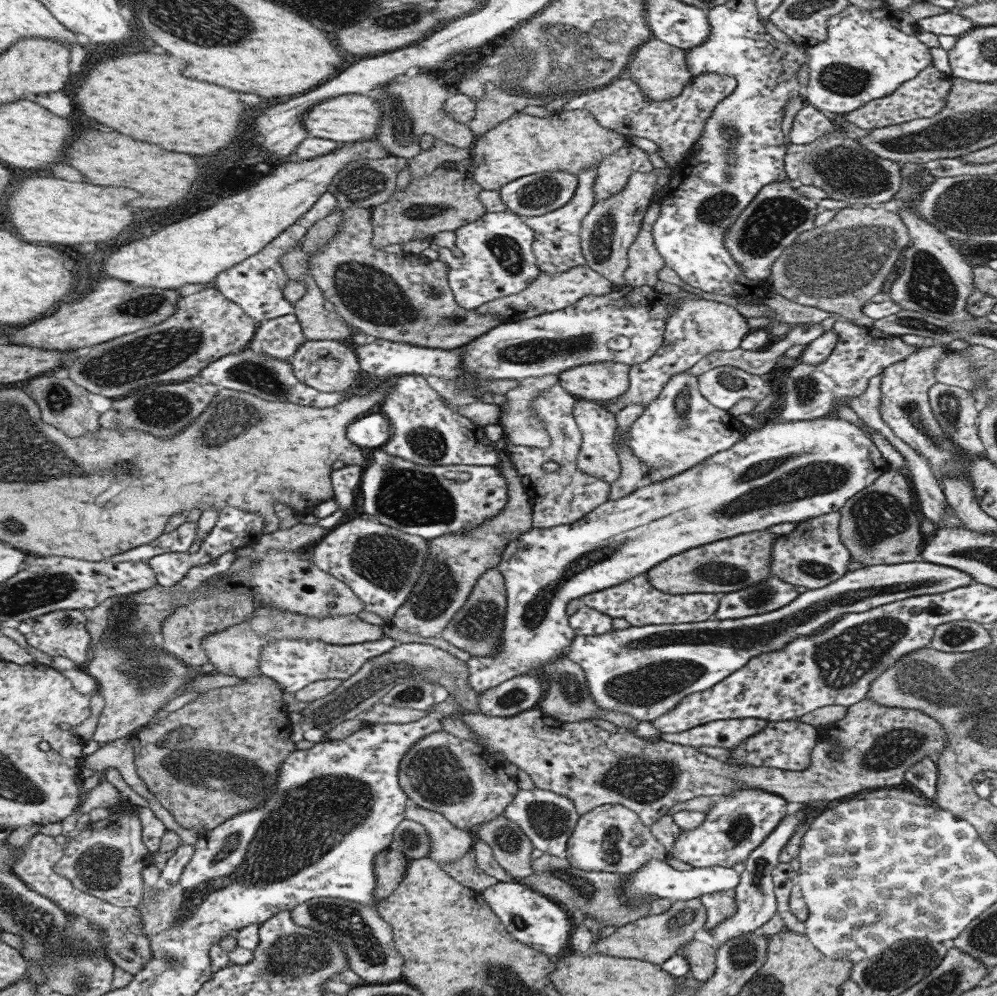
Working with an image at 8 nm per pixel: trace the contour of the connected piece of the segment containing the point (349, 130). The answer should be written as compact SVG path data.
M348 94L348 96L336 96L332 100L324 100L322 104L316 104L316 108L310 107L303 116L302 122L306 133L339 143L365 141L378 137L382 126L381 110L377 100L361 94Z

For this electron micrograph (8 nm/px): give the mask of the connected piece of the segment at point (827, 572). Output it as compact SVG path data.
M832 511L815 519L799 522L796 528L785 535L779 535L771 552L771 574L784 582L805 586L810 590L828 586L847 573L851 552L841 541L840 511Z

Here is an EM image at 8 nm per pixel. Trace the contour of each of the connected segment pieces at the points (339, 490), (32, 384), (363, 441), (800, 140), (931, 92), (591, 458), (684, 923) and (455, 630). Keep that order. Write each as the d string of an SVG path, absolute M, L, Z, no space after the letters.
M360 465L344 466L340 470L332 471L331 485L333 486L333 499L339 504L339 508L325 517L324 519L317 520L315 517L310 517L307 511L301 512L302 522L312 520L312 523L323 529L332 529L337 524L342 522L342 516L350 510L354 504L354 490L360 486L363 477L364 469Z
M44 373L44 376L40 378L32 378L28 382L28 388L24 390L40 406L42 420L55 426L70 438L78 438L100 427L100 414L90 407L89 395L91 393L78 383L72 382L70 378L56 378L52 374Z
M370 412L347 426L348 440L359 447L382 448L392 433L391 421L382 412Z
M808 104L794 116L789 136L792 144L810 144L831 132L838 132L835 122L825 112Z
M934 65L924 68L912 80L903 82L891 94L871 100L863 107L843 114L844 120L861 129L874 130L921 118L930 118L945 107L948 91L952 86L952 74L944 75Z
M577 400L573 415L582 435L581 449L576 458L578 470L609 484L616 482L620 478L621 466L615 450L615 435L617 434L615 414L608 412L598 403Z
M701 897L685 901L673 901L671 907L661 914L647 914L634 922L617 927L607 938L598 938L593 944L592 952L605 955L642 959L652 964L661 965L665 960L677 954L681 947L694 939L694 934L705 928L707 910Z
M497 567L491 568L476 581L466 604L444 628L442 638L452 646L469 652L471 656L491 656L501 642L506 608L507 591L503 574Z

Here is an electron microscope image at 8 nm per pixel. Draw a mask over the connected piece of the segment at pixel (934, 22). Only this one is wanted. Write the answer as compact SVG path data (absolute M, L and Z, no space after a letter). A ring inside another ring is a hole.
M945 11L944 14L921 18L916 27L920 32L932 32L938 36L962 36L971 31L974 26L970 19L962 15Z

